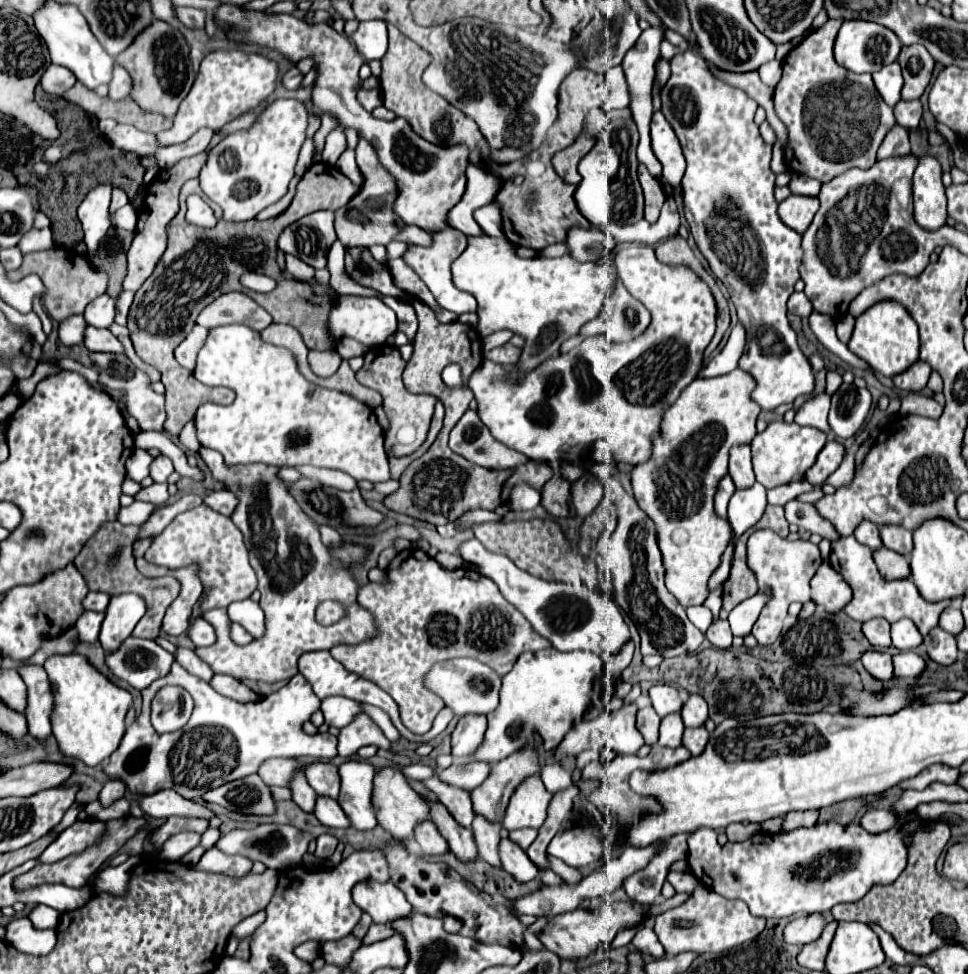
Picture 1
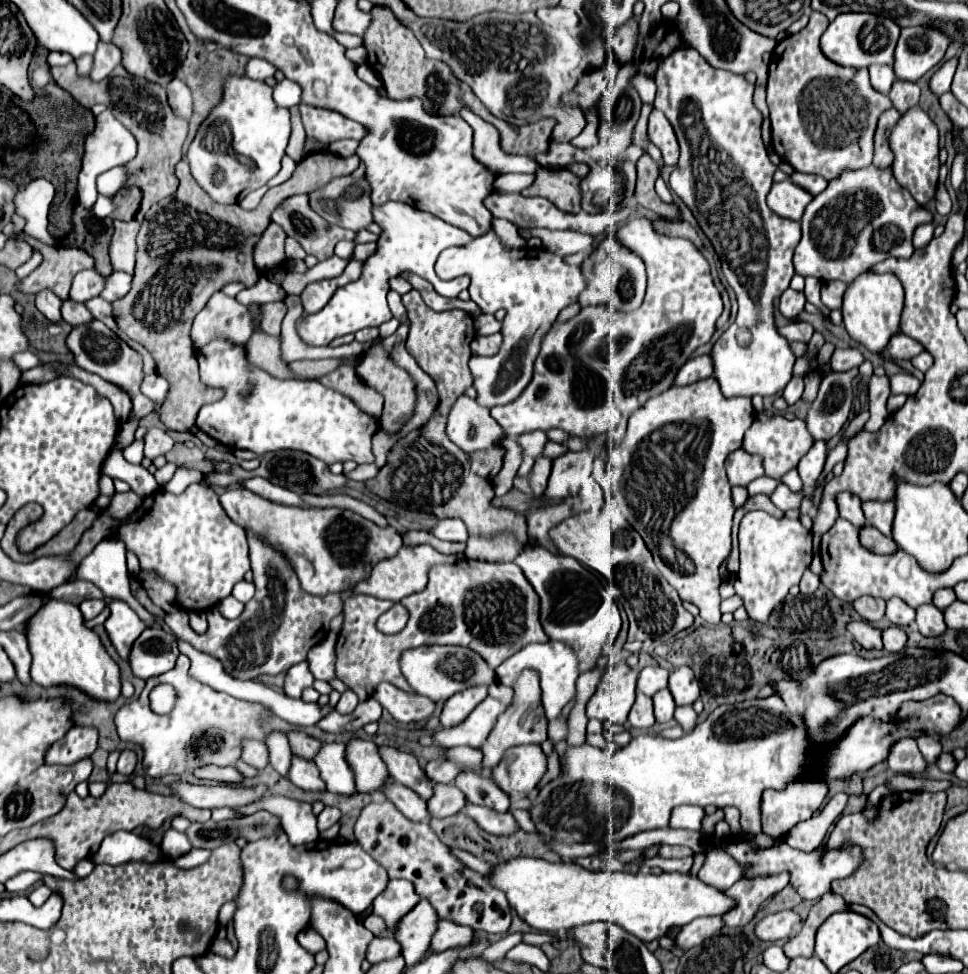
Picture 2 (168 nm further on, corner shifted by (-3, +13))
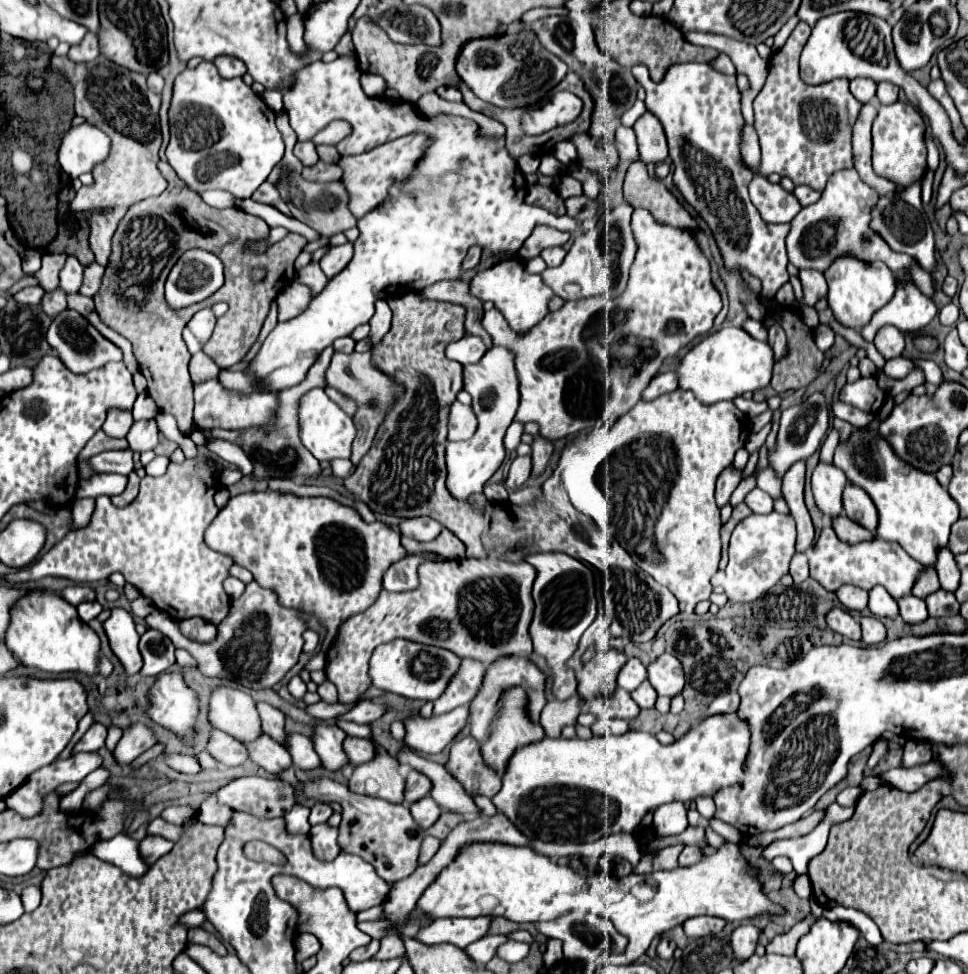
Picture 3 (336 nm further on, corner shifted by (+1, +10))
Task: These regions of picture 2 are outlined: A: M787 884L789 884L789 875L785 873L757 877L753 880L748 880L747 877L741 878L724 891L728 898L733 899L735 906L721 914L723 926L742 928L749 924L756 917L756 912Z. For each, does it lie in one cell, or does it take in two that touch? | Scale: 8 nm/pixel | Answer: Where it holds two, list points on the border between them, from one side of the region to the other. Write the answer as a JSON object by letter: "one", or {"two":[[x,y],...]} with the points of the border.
{"A":"one"}

